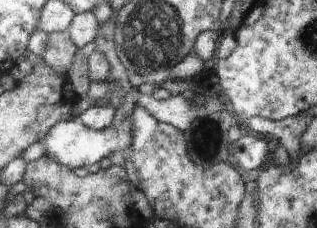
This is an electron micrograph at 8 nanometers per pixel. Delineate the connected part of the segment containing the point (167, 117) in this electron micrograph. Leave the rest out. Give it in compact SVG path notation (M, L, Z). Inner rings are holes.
M140 94L136 102L159 122L173 125L180 131L184 131L195 119L204 115L204 109L199 103L188 101L183 95L171 95L167 100L160 101L153 95Z

